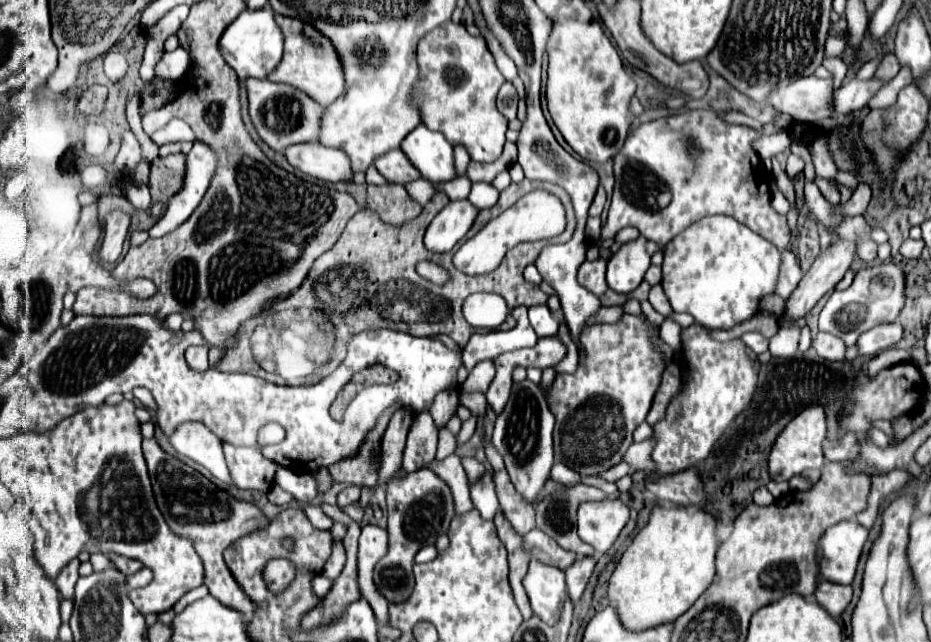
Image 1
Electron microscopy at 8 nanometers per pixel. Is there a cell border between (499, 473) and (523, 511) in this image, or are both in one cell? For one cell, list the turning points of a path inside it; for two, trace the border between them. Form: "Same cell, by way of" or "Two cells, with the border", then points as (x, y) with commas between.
Same cell, by way of (503, 495)

